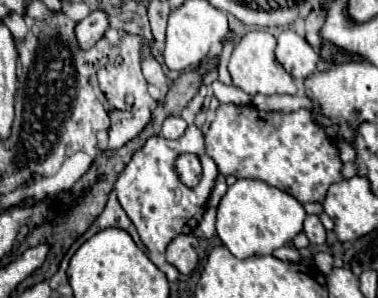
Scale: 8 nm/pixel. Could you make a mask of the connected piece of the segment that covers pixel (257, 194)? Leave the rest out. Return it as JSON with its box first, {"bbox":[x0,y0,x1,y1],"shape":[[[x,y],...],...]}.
{"bbox":[217,179,307,259],"shape":[[[239,179],[235,185],[229,187],[219,203],[217,235],[237,259],[269,255],[275,249],[293,241],[293,237],[303,231],[305,217],[307,213],[303,205],[293,195],[259,179]]]}

